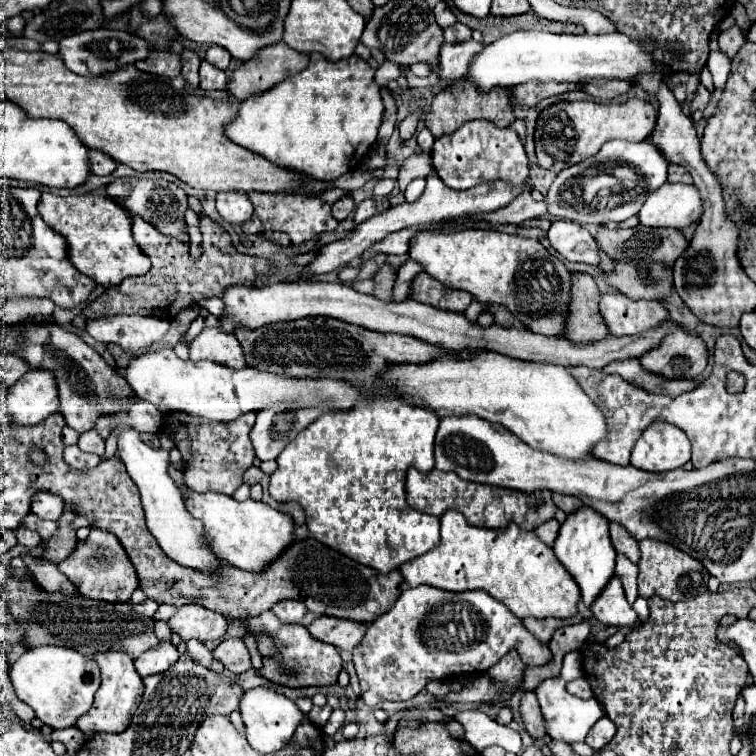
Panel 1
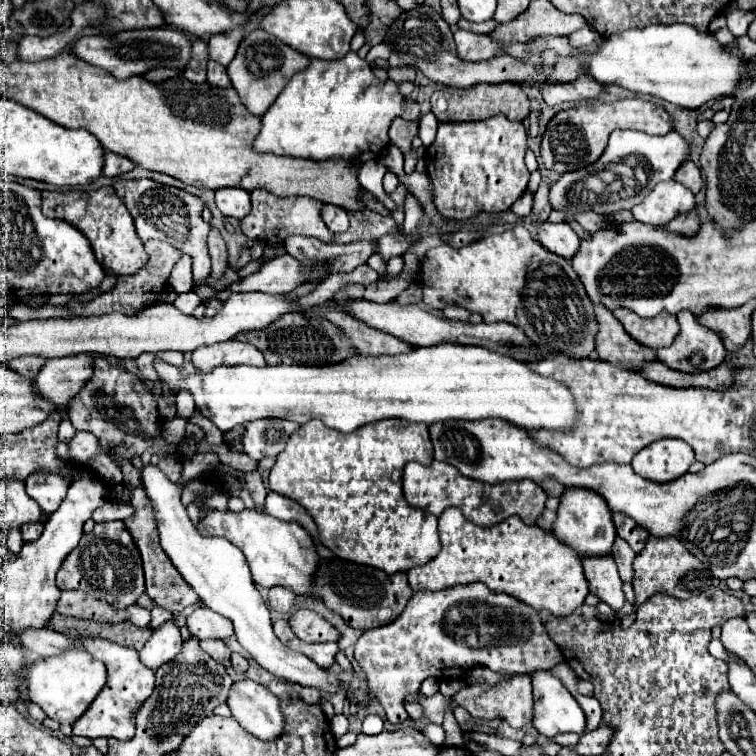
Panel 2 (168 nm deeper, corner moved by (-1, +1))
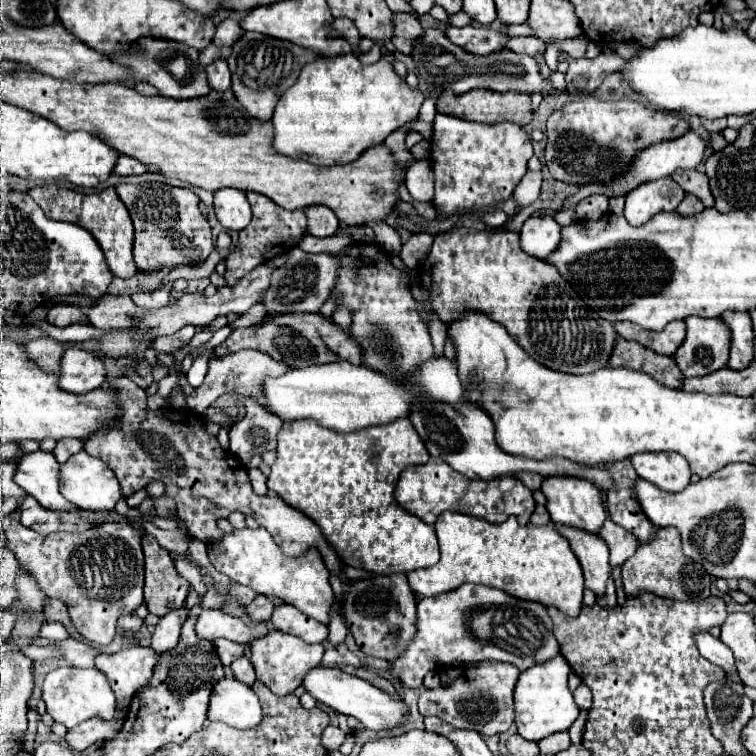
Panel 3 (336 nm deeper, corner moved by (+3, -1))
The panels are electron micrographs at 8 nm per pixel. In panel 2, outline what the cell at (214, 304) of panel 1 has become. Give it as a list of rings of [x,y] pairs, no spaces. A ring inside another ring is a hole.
[[[196,292],[178,294],[178,298],[176,298],[176,302],[174,302],[174,306],[176,306],[180,312],[184,312],[184,314],[192,314],[192,312],[196,310],[196,306],[200,306],[200,304],[202,304],[202,300],[198,298]]]

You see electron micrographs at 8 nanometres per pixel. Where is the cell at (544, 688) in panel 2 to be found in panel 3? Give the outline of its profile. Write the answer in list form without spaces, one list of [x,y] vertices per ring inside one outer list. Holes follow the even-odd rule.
[[[562,656],[536,664],[520,674],[514,690],[514,704],[516,704],[516,726],[522,738],[538,742],[548,734],[568,730],[574,724],[580,708],[576,706],[572,692],[568,690],[568,684],[566,684],[568,674],[570,674],[570,666]]]

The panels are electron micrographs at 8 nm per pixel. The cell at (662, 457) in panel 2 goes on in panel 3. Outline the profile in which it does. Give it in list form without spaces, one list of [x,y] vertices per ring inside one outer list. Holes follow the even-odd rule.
[[[642,452],[634,454],[632,466],[636,474],[666,492],[680,492],[690,484],[690,466],[676,452]]]

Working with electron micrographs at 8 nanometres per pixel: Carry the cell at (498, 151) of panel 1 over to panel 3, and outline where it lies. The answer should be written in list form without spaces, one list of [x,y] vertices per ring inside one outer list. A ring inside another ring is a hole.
[[[436,114],[430,140],[430,166],[434,172],[432,204],[446,216],[496,206],[512,196],[526,174],[526,164],[530,158],[530,136],[518,124],[476,124],[452,118],[448,114]]]

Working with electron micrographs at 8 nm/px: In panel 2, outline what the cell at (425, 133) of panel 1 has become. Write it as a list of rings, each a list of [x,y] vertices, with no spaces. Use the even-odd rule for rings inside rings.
[[[428,112],[428,114],[424,114],[422,118],[420,118],[420,138],[422,138],[422,144],[424,144],[424,148],[428,148],[430,144],[432,144],[432,140],[436,138],[436,130],[438,130],[438,120],[436,120],[436,116],[432,114],[432,112]]]

